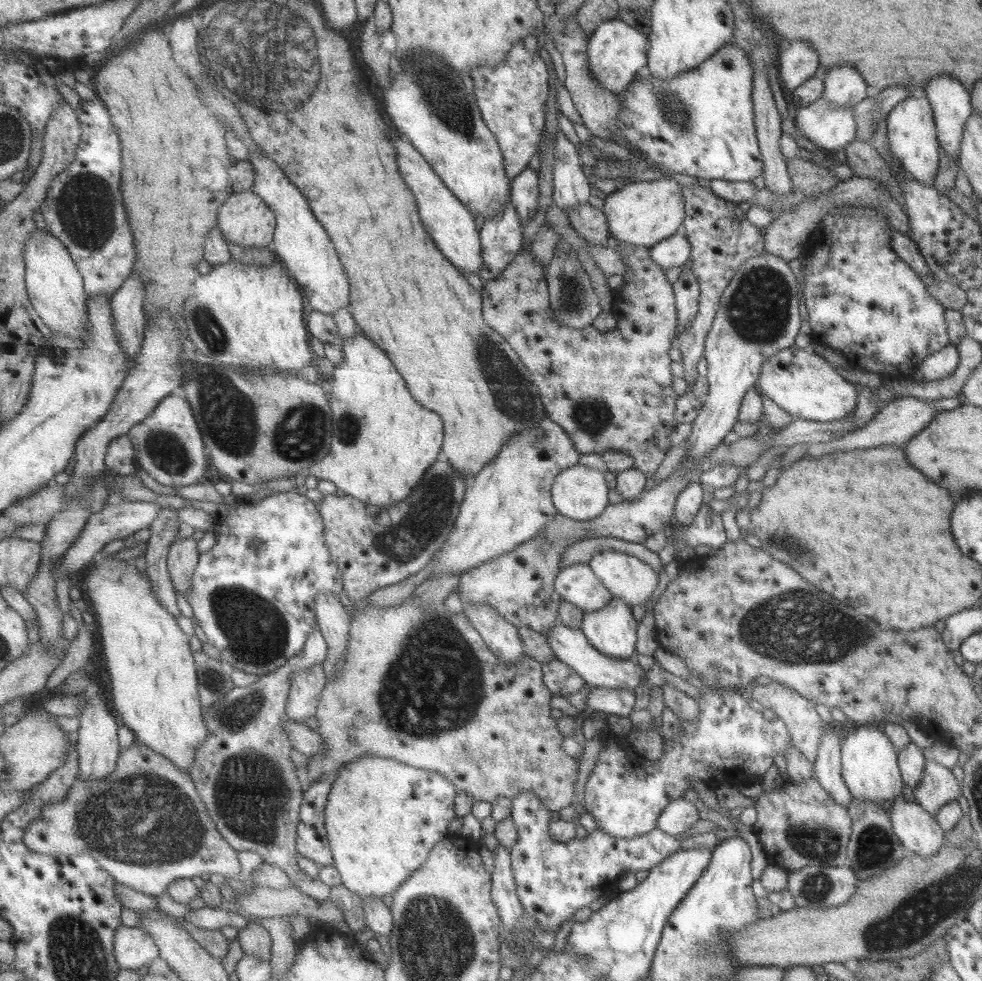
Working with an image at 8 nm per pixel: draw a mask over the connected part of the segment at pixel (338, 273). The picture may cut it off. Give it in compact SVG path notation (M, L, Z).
M252 153L250 160L253 162L258 182L253 191L263 196L268 205L276 211L278 217L278 230L272 247L289 268L296 281L308 297L314 310L334 315L339 310L351 308L352 286L348 278L347 269L332 240L331 233L316 216L308 197L302 189L290 179L288 173L273 158L264 153Z

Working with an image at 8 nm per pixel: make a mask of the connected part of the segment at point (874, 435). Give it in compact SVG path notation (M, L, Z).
M900 397L890 401L883 406L882 410L866 424L865 427L857 429L851 434L826 443L812 443L804 456L820 457L820 455L834 454L834 451L848 451L856 448L870 448L882 444L904 447L914 436L917 436L925 427L928 427L930 420L938 414L938 410L930 401L914 397Z

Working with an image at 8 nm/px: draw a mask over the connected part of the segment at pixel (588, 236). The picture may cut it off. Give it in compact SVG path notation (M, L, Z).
M590 202L580 204L568 212L572 226L590 246L611 246L608 234L608 217L602 209L594 207Z

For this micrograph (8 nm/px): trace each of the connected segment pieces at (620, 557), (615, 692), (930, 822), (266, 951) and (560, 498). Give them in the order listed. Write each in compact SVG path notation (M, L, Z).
M610 549L596 551L588 561L591 570L602 580L613 597L618 597L631 608L651 602L658 587L659 574L642 559Z
M592 687L592 690L587 694L585 708L593 708L595 712L603 711L607 714L628 717L634 711L634 704L636 704L636 693L634 691L628 689Z
M898 795L888 807L893 829L906 852L932 857L945 844L945 830L920 804Z
M241 924L238 936L245 955L256 955L266 961L273 959L275 940L265 924Z
M576 465L557 478L553 493L559 512L574 520L594 520L608 507L606 473Z

